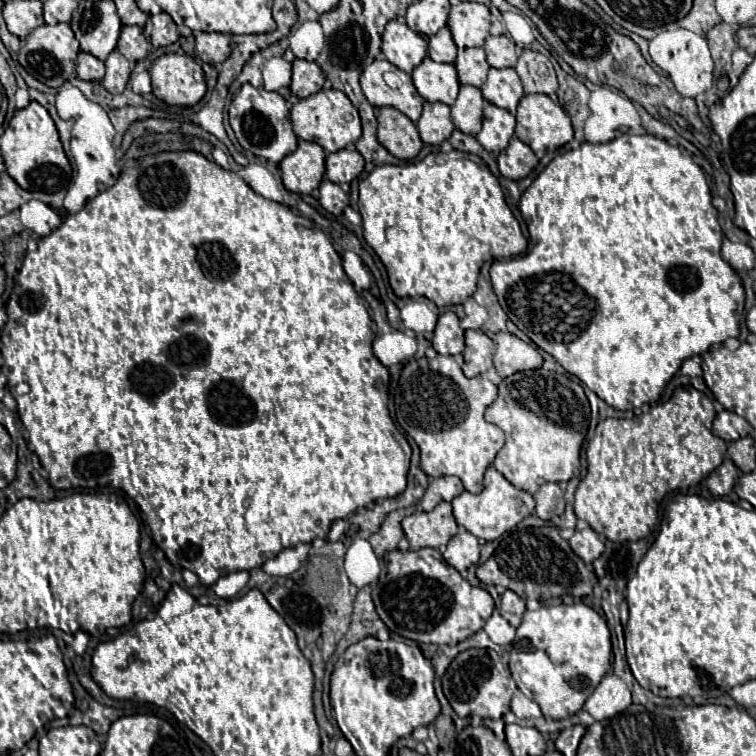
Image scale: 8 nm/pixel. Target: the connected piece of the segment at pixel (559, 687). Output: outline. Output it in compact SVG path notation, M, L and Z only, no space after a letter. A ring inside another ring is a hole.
M585 603L525 611L509 649L511 675L517 687L539 703L549 719L575 715L611 667L611 633L605 619Z

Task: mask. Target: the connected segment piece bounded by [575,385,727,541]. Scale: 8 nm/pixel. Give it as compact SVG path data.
M679 387L667 403L653 405L647 413L633 419L605 419L597 425L595 437L587 447L587 475L575 491L575 515L587 521L609 541L639 541L653 533L659 517L659 503L669 491L687 489L705 479L721 465L727 443L711 433L715 411L711 399L695 387Z

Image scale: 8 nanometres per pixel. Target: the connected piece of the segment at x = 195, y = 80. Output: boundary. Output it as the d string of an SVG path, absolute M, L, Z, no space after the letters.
M167 53L151 67L153 95L169 105L193 107L207 91L201 65L189 55Z

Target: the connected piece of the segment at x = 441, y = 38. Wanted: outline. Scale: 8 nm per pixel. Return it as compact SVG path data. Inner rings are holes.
M447 27L439 29L429 39L429 57L437 63L453 63L457 57L457 47L451 37L451 31Z

